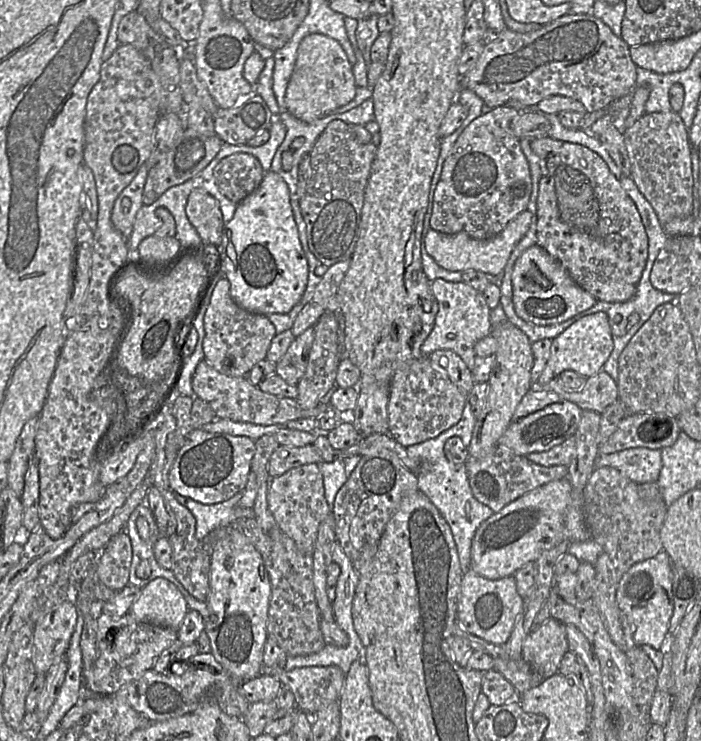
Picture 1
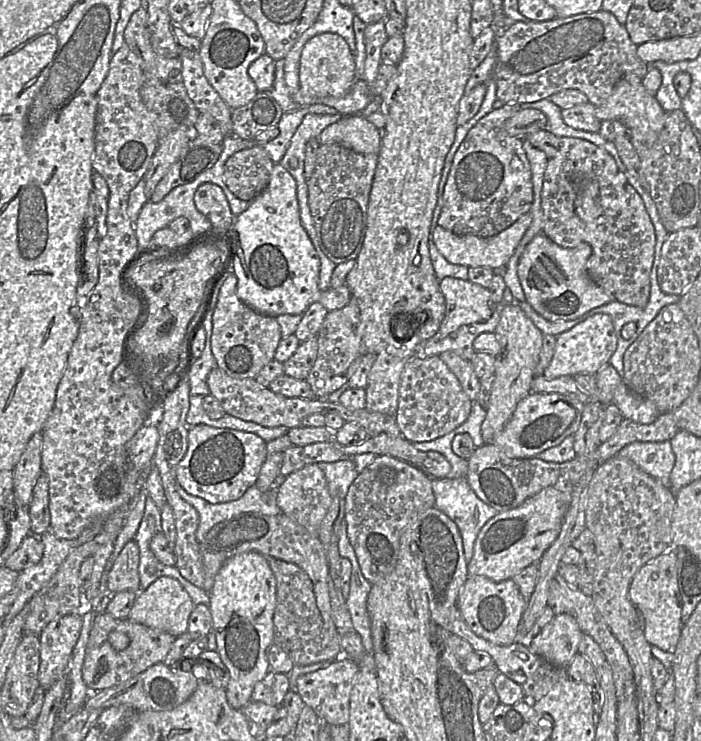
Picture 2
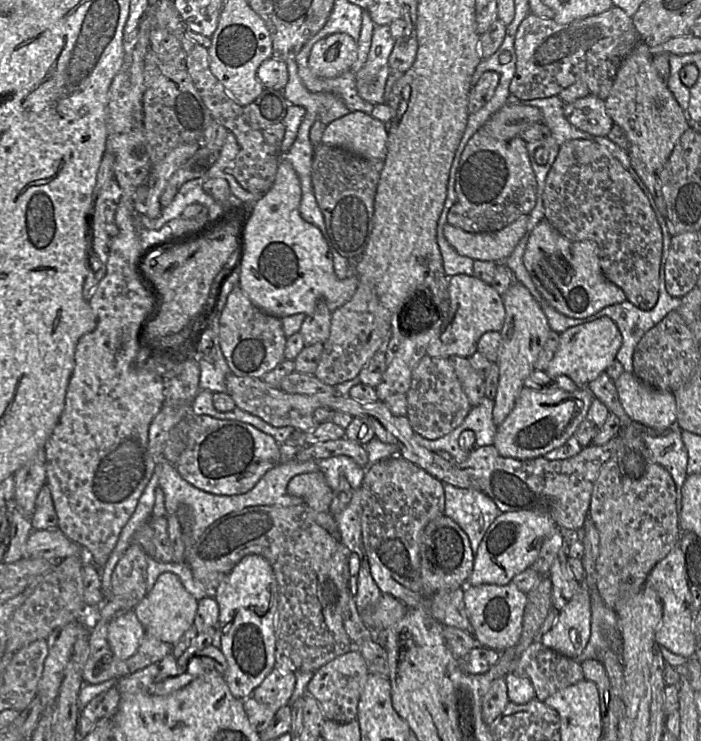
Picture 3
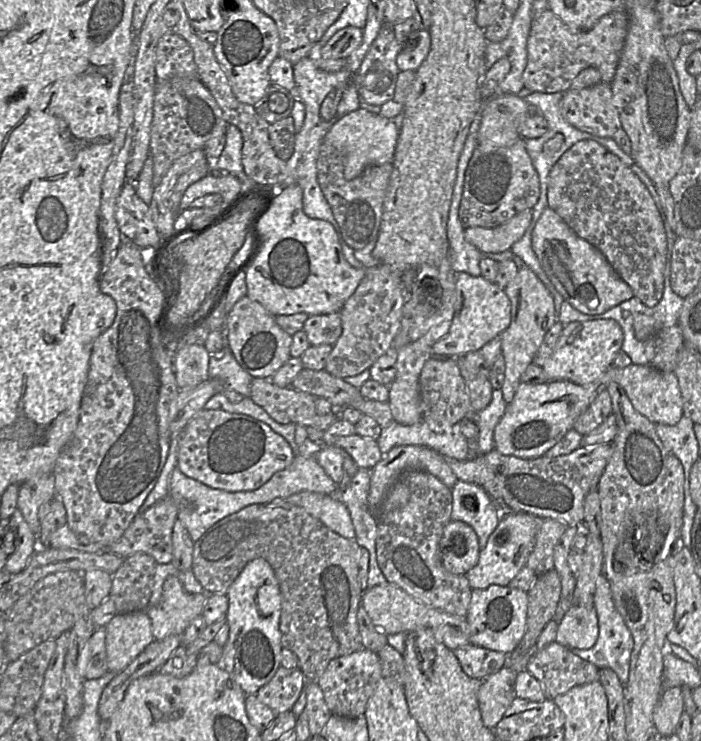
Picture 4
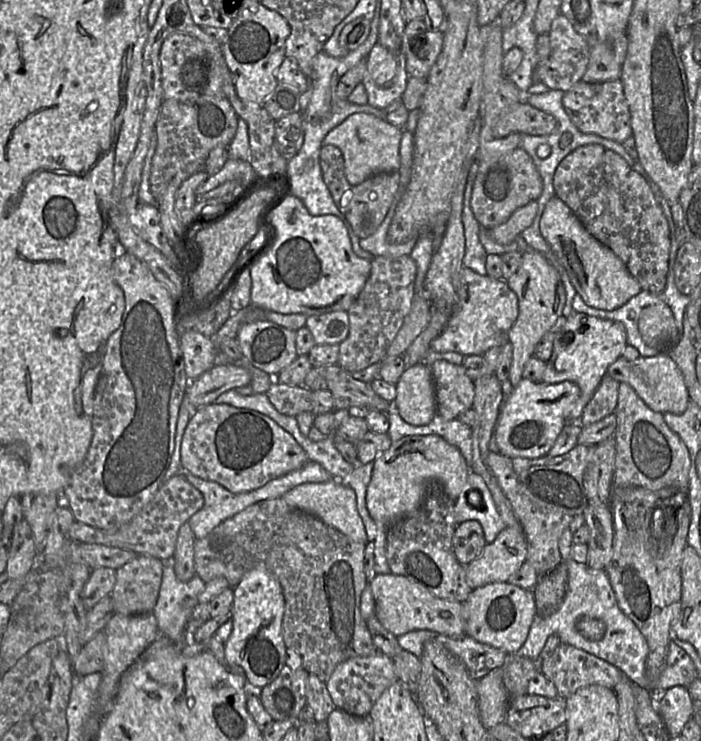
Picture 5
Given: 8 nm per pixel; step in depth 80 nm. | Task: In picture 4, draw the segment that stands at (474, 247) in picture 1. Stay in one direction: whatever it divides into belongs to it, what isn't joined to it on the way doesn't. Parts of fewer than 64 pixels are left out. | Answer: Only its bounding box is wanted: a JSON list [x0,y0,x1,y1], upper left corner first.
[464,209,532,255]

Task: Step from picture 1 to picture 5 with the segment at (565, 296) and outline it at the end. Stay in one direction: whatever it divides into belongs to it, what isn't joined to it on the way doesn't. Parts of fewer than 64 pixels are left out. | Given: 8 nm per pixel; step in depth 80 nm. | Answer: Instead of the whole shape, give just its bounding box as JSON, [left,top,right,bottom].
[539,196,642,310]

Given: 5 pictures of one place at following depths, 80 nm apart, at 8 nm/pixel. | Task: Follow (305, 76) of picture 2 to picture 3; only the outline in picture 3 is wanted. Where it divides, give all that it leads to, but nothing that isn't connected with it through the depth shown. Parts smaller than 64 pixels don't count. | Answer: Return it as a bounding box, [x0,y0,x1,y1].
[308,33,358,78]

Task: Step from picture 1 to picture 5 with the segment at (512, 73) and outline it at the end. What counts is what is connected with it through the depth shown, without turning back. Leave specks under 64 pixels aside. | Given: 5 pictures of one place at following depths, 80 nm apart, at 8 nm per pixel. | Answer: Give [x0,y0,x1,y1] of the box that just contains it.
[533,15,590,92]

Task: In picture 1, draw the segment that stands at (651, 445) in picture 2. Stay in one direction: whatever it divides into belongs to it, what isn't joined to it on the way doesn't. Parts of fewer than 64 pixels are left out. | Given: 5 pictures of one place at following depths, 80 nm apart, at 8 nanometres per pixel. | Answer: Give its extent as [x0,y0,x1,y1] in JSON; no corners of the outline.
[595,448,662,483]

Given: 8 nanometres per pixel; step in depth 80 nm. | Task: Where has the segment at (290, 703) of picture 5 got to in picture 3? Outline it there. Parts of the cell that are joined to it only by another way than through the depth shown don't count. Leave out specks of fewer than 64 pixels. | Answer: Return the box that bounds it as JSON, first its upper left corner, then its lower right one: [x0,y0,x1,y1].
[252,668,295,711]

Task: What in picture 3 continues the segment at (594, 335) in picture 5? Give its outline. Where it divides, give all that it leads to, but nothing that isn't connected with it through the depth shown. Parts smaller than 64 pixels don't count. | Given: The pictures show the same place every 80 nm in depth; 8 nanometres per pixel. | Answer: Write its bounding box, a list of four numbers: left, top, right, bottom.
[545,317,622,387]

